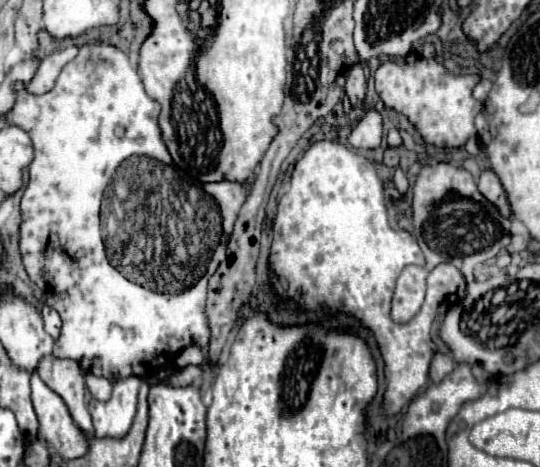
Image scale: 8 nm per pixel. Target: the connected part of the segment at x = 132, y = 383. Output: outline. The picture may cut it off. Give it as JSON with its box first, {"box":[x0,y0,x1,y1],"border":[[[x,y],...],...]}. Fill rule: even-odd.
{"box":[89,375,141,437],"border":[[[131,375],[127,379],[113,383],[113,395],[109,401],[91,399],[89,411],[93,417],[95,437],[123,437],[127,435],[135,411],[137,411],[137,393],[141,379]]]}

